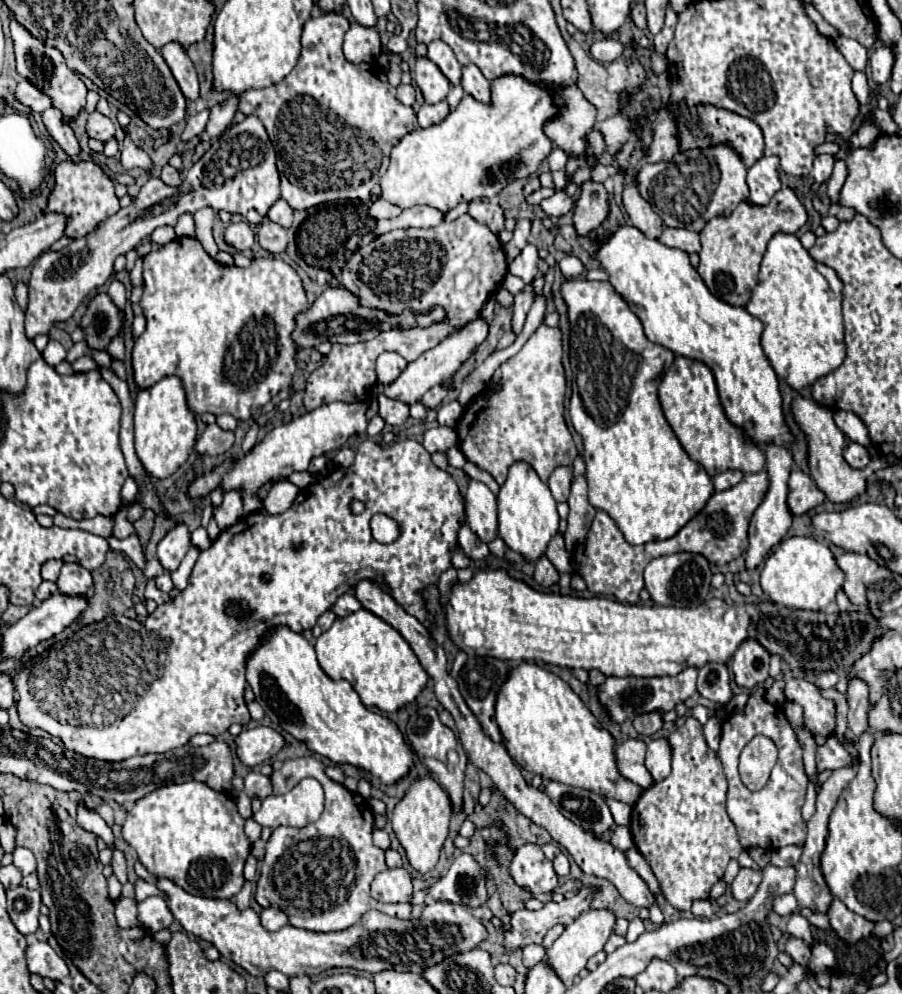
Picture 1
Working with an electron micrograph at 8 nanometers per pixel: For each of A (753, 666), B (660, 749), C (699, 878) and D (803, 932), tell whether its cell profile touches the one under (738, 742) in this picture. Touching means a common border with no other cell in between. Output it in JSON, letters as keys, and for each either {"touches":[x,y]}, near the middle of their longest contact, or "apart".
{"A":{"touches":[755,686]},"B":"apart","C":{"touches":[726,801]},"D":"apart"}

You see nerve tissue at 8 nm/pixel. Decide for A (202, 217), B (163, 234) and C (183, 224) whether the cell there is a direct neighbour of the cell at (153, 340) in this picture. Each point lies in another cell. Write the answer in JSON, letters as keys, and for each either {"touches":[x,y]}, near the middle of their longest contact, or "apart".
{"A":{"touches":[203,248]},"B":{"touches":[166,243]},"C":{"touches":[186,236]}}

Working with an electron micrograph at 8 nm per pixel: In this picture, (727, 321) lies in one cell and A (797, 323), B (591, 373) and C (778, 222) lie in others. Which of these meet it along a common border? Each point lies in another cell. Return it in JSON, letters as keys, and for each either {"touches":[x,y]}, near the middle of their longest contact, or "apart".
{"A":{"touches":[760,341]},"B":{"touches":[639,320]},"C":{"touches":[713,294]}}

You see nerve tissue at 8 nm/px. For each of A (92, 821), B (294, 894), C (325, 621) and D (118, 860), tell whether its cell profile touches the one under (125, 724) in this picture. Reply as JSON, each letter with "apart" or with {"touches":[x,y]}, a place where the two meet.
{"A":"apart","B":"apart","C":{"touches":[318,617]},"D":"apart"}

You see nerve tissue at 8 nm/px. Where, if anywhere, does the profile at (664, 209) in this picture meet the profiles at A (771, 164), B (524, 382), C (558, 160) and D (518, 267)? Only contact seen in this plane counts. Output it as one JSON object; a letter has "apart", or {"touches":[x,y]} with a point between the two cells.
{"A":{"touches":[747,184]},"B":"apart","C":"apart","D":"apart"}

